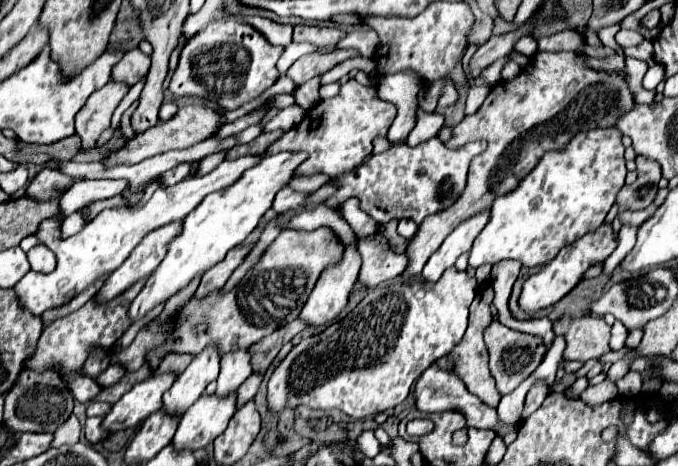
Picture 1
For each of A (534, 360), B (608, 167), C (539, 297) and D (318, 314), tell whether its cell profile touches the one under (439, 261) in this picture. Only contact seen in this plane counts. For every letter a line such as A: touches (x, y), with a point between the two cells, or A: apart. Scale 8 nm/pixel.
A: apart
B: touches (480, 231)
C: apart
D: apart

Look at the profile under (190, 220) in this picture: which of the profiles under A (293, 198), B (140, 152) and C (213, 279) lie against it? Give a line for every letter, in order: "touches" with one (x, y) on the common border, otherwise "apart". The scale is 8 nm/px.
A: touches (276, 194)
B: apart
C: touches (220, 260)

